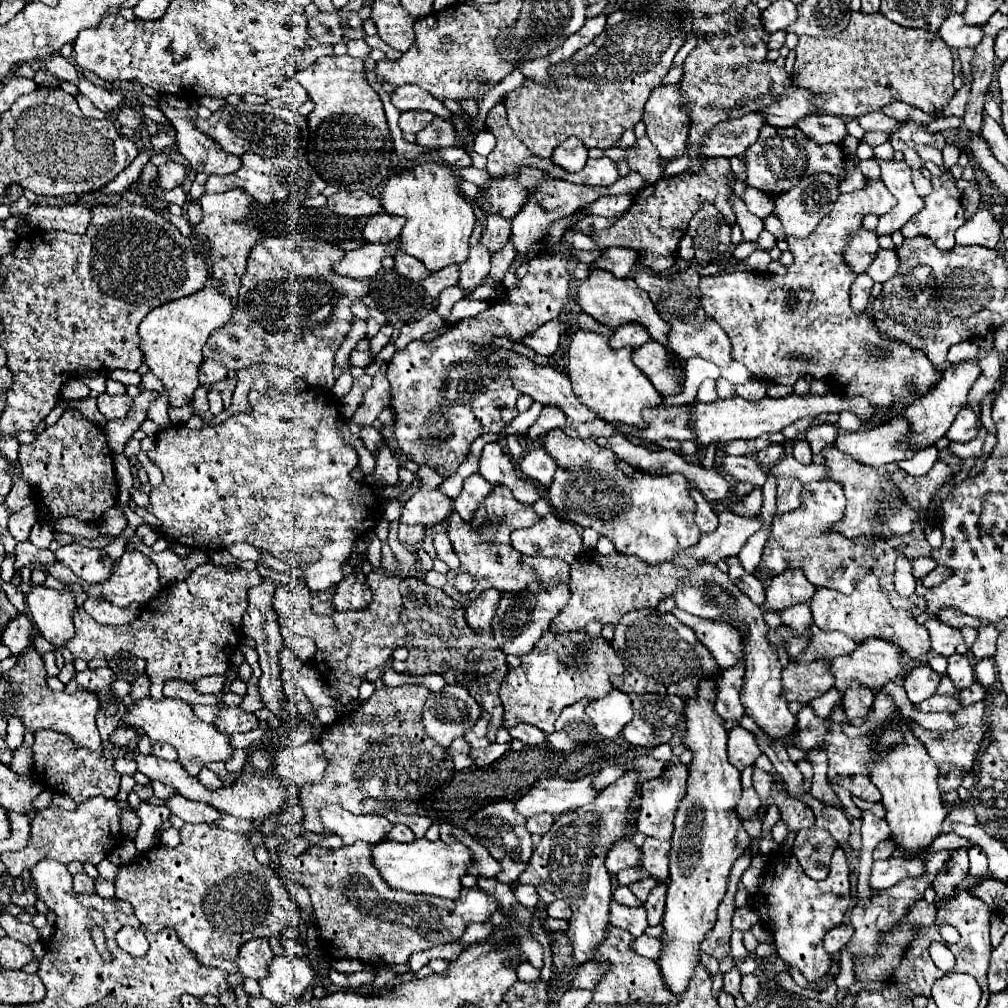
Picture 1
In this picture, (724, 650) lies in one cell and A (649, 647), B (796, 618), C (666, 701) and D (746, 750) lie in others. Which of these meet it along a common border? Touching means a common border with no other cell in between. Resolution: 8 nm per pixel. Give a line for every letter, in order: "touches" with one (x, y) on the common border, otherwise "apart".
A: touches (698, 639)
B: apart
C: apart
D: apart

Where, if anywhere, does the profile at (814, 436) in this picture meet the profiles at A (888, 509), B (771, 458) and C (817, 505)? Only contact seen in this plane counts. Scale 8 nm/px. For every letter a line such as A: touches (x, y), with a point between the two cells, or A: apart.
A: touches (826, 445)
B: apart
C: apart

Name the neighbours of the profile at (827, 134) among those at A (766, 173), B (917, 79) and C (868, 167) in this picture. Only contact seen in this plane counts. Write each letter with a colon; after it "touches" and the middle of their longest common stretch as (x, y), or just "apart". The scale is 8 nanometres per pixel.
A: touches (813, 139)
B: touches (835, 114)
C: apart

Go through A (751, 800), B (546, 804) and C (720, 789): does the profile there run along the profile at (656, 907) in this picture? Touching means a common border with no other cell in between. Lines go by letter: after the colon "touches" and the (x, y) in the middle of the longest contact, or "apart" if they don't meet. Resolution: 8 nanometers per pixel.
A: apart
B: apart
C: touches (664, 904)

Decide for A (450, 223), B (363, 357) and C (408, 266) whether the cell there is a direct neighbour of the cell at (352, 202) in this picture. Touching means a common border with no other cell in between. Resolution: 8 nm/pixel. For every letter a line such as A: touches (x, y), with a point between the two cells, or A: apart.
A: touches (382, 204)
B: apart
C: apart

